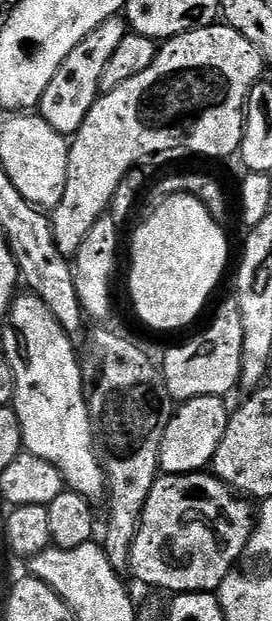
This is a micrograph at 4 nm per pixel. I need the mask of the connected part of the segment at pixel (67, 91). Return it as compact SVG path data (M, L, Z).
M116 16L105 20L97 24L97 28L93 28L93 32L89 32L89 36L85 36L85 40L81 40L81 44L77 44L77 48L73 48L73 52L65 56L65 60L61 60L61 68L57 68L53 80L49 80L49 88L45 88L45 96L41 96L37 107L39 115L49 120L49 124L53 124L57 132L74 136L79 131L85 116L89 116L89 108L93 108L93 104L99 99L101 71L128 32L126 17Z

